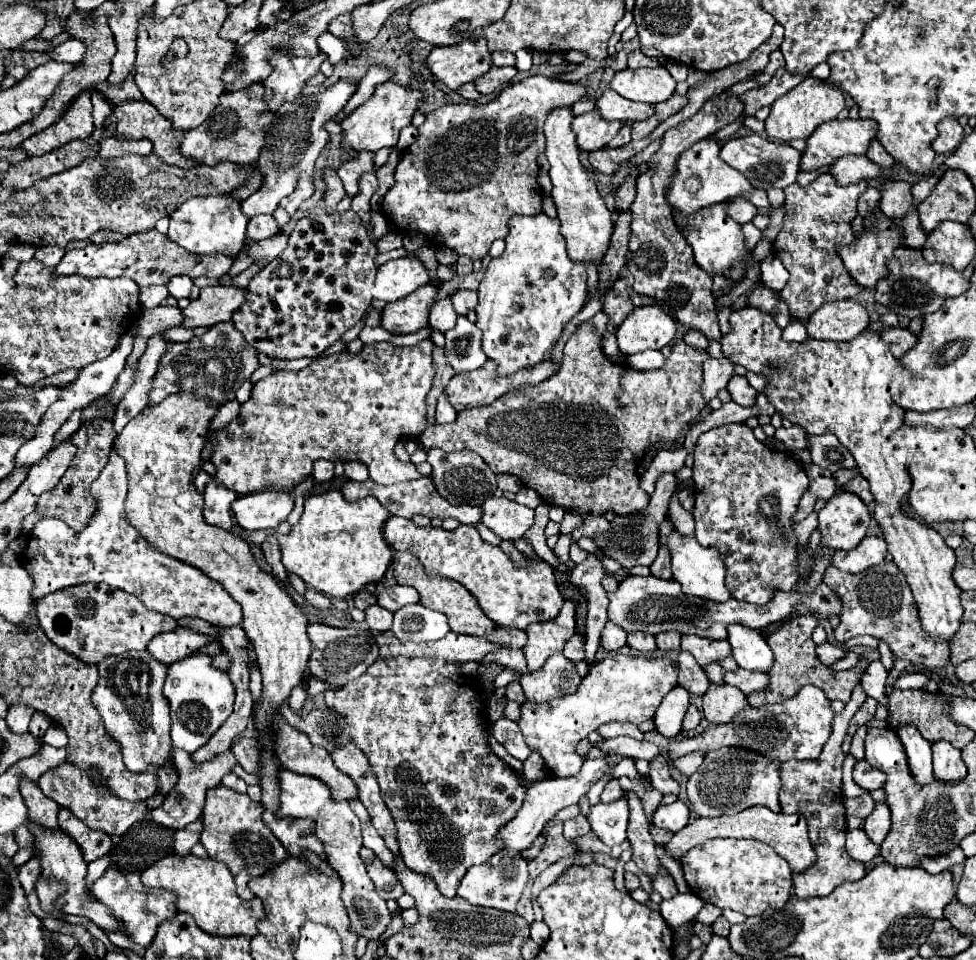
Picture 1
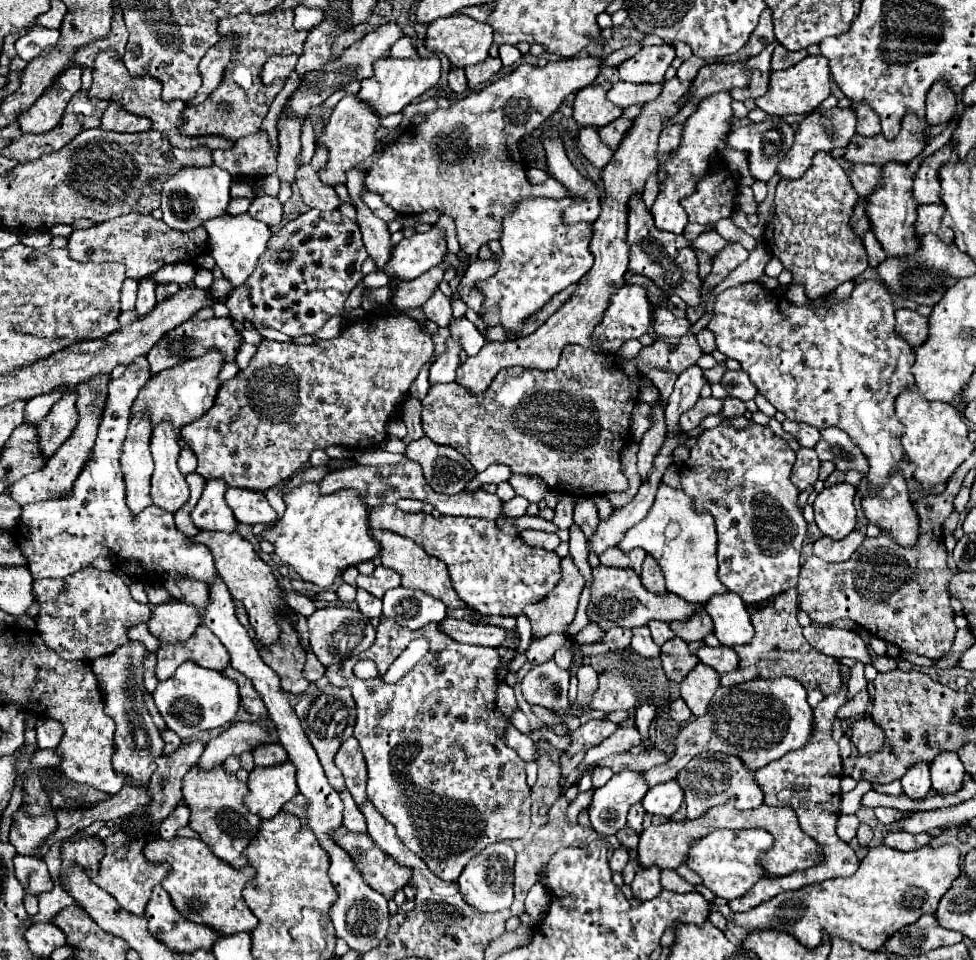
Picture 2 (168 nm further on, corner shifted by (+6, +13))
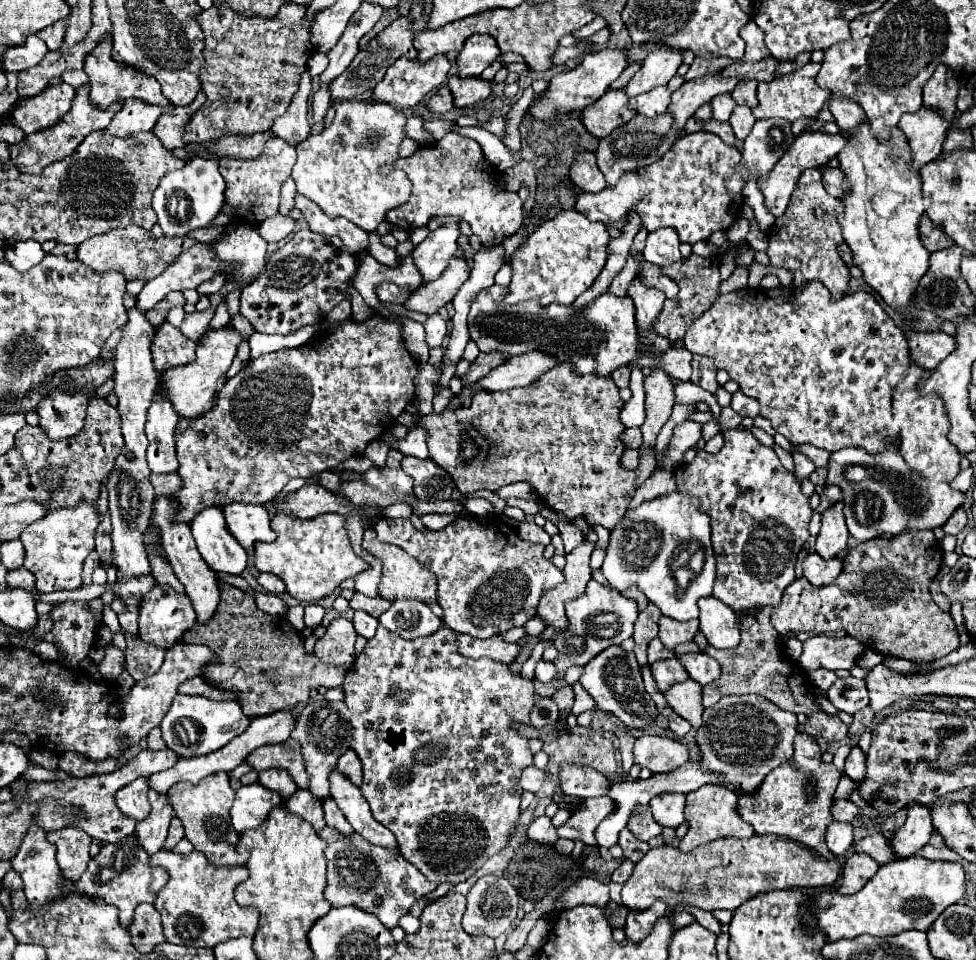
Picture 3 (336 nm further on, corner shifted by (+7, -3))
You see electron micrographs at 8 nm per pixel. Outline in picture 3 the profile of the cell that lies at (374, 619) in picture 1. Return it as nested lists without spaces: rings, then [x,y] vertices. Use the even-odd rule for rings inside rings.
[[[361,610],[355,612],[355,616],[353,616],[353,624],[355,624],[357,634],[363,636],[363,638],[367,638],[367,640],[375,636],[375,630],[377,630],[377,626],[379,626],[377,618],[373,618],[373,616],[369,616],[367,612],[361,612]]]

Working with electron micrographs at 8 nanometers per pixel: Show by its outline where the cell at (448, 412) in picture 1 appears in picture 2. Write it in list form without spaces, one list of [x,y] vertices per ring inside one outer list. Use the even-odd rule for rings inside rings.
[[[448,338],[448,350],[444,356],[440,356],[432,368],[430,368],[430,386],[434,384],[450,384],[456,380],[456,368],[460,364],[460,344],[456,344],[452,338]]]

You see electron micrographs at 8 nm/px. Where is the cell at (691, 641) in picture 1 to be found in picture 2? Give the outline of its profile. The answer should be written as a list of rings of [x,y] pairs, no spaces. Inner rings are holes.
[[[700,612],[698,616],[692,616],[690,620],[670,622],[670,628],[684,642],[698,642],[698,640],[704,640],[708,634],[712,634],[714,624],[706,612]]]

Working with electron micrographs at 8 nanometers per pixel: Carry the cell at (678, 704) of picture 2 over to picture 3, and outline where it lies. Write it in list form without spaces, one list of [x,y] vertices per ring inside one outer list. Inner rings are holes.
[[[671,714],[669,716],[669,730],[671,732],[675,732],[679,738],[683,738],[689,730],[691,730],[691,726],[685,722],[685,718],[681,718],[679,714]]]

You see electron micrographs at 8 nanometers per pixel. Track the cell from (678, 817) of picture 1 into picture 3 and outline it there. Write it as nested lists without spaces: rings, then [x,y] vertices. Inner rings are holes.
[[[663,792],[661,796],[655,796],[651,800],[653,818],[665,828],[677,828],[685,820],[683,808],[685,808],[685,794]]]

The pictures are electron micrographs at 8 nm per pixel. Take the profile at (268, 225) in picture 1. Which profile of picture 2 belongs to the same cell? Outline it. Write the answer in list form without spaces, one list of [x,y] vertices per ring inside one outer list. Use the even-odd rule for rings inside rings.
[[[258,196],[252,202],[248,214],[254,220],[260,220],[260,222],[264,222],[264,224],[268,224],[272,228],[272,226],[278,226],[282,222],[282,204],[278,202],[278,198]]]

